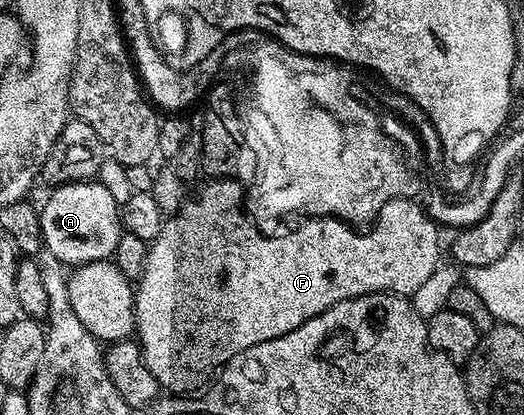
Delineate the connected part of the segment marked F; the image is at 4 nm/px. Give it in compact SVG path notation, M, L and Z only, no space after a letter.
M215 177L207 183L199 192L188 198L178 212L162 224L162 231L155 239L151 240L147 249L147 260L143 266L143 272L138 275L138 283L135 287L135 329L137 342L143 348L143 360L158 381L160 388L169 390L171 393L191 393L198 383L203 383L211 374L216 374L220 365L226 364L235 355L253 345L261 345L261 341L273 341L293 329L297 329L305 321L325 313L333 305L337 305L346 299L356 299L362 295L373 295L377 291L385 291L402 295L404 297L414 296L414 291L419 291L431 279L435 266L439 263L439 232L434 219L422 206L415 204L408 197L400 197L389 201L389 205L383 208L381 221L374 224L375 231L368 235L358 235L354 226L348 225L341 219L317 219L308 218L296 231L288 235L275 235L276 233L264 233L255 226L245 210L245 190L235 177Z

